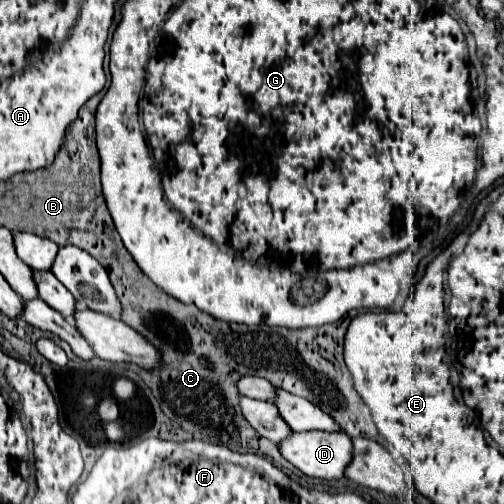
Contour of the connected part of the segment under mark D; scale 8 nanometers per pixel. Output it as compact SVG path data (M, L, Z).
M294 432L284 444L280 444L282 456L292 462L296 468L300 468L310 478L322 478L322 480L340 480L344 476L344 470L352 462L352 440L346 434L328 434L328 432Z

